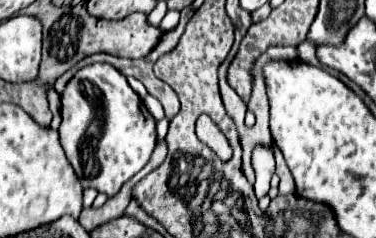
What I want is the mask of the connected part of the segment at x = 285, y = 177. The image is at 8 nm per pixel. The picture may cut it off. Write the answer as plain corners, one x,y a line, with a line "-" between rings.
273,143
273,153
276,162
276,174
280,178
278,190
280,195
294,194
296,191
294,178
278,147

